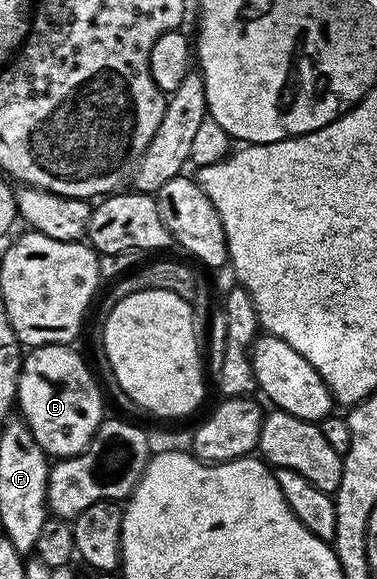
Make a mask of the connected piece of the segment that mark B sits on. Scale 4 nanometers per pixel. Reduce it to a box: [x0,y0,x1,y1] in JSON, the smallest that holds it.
[16,344,106,458]

